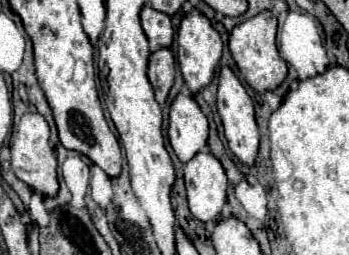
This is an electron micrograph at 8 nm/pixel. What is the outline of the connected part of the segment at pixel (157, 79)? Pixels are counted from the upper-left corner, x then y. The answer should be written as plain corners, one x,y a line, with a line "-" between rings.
161,48
161,50
151,52
147,76
149,76
149,82
155,90
157,102
163,106
167,100
167,94
173,86
173,78
175,78
175,58
169,48

